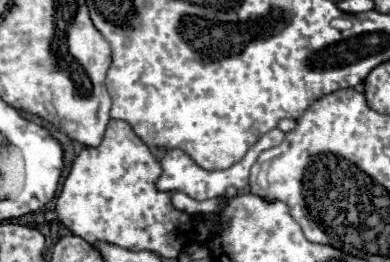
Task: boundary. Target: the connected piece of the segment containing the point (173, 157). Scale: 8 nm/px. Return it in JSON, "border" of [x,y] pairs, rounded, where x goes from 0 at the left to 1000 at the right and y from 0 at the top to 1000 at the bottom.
{"border":[[[703,489],[703,496],[692,496],[687,511],[677,511],[677,519],[662,534],[662,550],[646,557],[646,565],[636,573],[636,588],[631,588],[615,618],[605,618],[605,626],[590,634],[585,649],[549,649],[549,656],[518,649],[518,641],[513,641],[508,626],[497,626],[467,573],[431,573],[431,580],[415,595],[415,611],[410,611],[415,664],[410,664],[410,679],[400,687],[400,718],[405,718],[410,733],[462,725],[462,733],[482,740],[482,748],[497,756],[497,763],[533,763],[533,756],[549,756],[549,748],[559,748],[559,740],[574,740],[574,725],[579,725],[585,710],[600,710],[600,718],[621,725],[621,718],[636,710],[636,664],[641,664],[641,641],[646,641],[646,626],[656,618],[662,588],[677,580],[677,573],[687,573],[687,565],[697,565],[697,557],[713,557],[723,534],[728,534],[728,504],[723,504],[718,489]]]}

